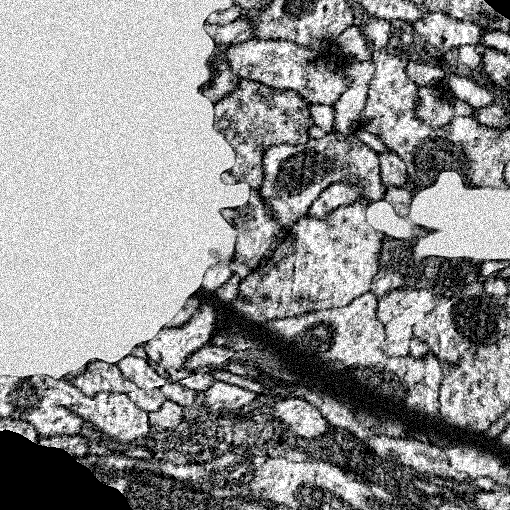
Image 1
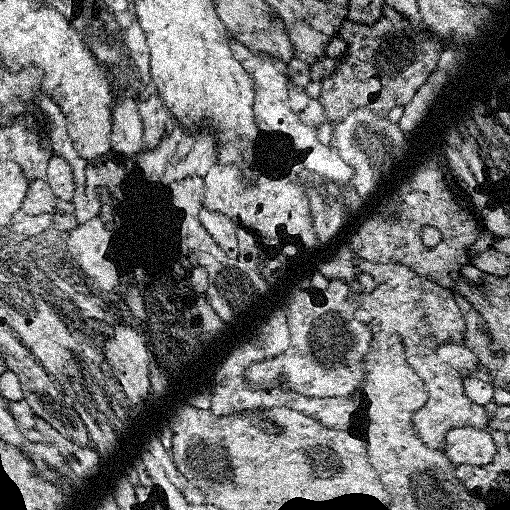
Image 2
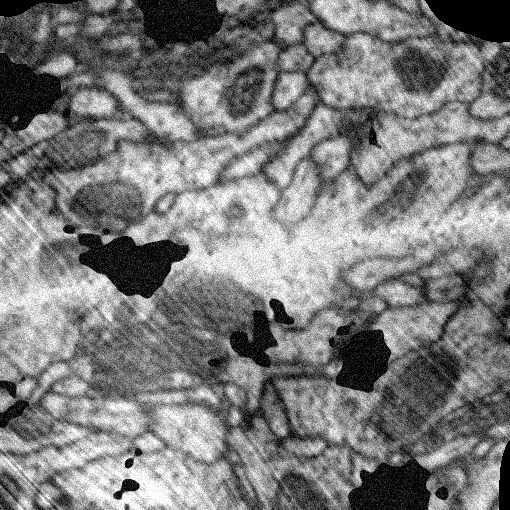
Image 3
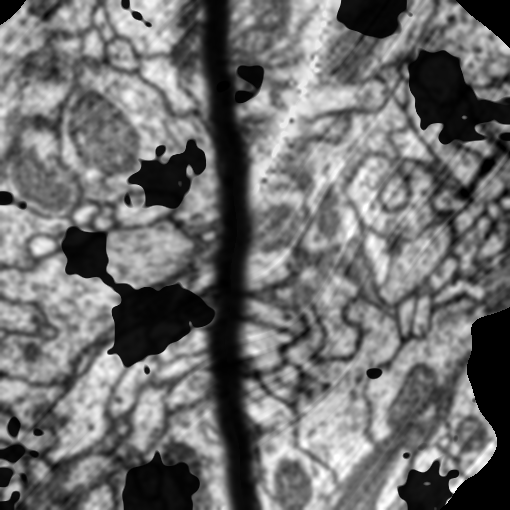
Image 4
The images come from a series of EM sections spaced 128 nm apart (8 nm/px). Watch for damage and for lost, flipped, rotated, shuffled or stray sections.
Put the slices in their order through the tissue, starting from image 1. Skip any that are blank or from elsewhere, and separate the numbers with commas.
1, 2, 3, 4

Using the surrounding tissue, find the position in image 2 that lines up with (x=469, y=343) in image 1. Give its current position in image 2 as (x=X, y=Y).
(x=312, y=337)

